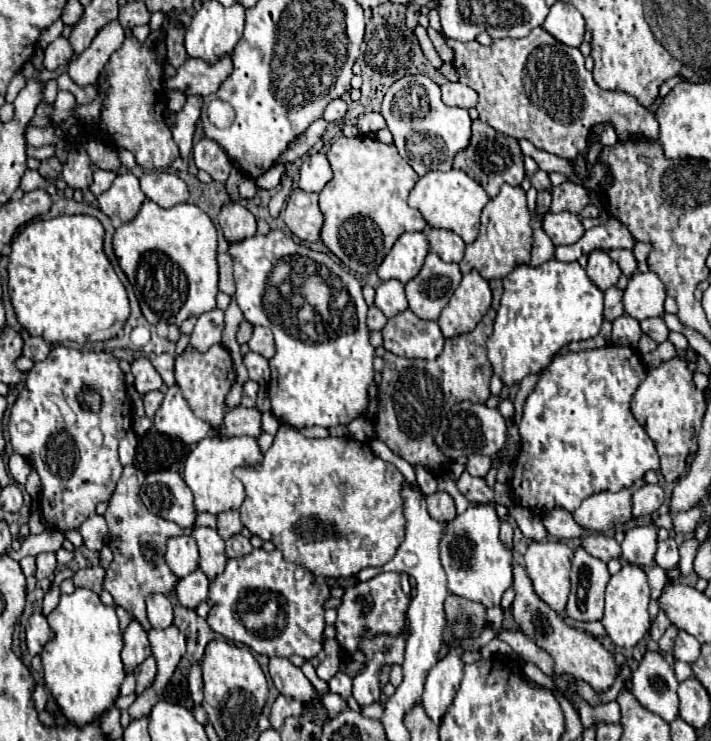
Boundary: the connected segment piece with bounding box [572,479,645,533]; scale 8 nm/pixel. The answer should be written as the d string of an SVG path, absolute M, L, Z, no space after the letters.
M643 479L634 483L632 489L620 489L616 493L602 491L596 495L590 495L582 501L582 505L572 513L574 521L584 527L598 533L612 533L620 525L632 519L632 491L645 484Z

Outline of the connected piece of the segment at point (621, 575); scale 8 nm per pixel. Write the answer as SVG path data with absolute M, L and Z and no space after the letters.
M624 565L616 575L610 577L606 587L606 609L604 609L604 629L612 643L620 649L634 649L651 626L648 612L651 589L648 584L646 573L636 565Z

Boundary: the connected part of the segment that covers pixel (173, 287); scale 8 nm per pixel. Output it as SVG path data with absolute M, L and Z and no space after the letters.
M146 199L130 223L124 223L114 233L114 253L122 271L128 275L134 293L140 301L142 313L148 323L168 321L180 325L190 315L200 315L216 307L218 293L217 232L210 217L196 205L182 203L172 209L162 209L154 201Z

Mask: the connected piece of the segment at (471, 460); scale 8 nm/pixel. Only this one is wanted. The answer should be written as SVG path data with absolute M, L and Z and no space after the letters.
M474 453L474 455L470 455L470 457L468 457L466 471L468 471L470 475L474 475L474 477L484 477L484 475L488 473L490 465L492 465L492 459L490 459L490 457Z

